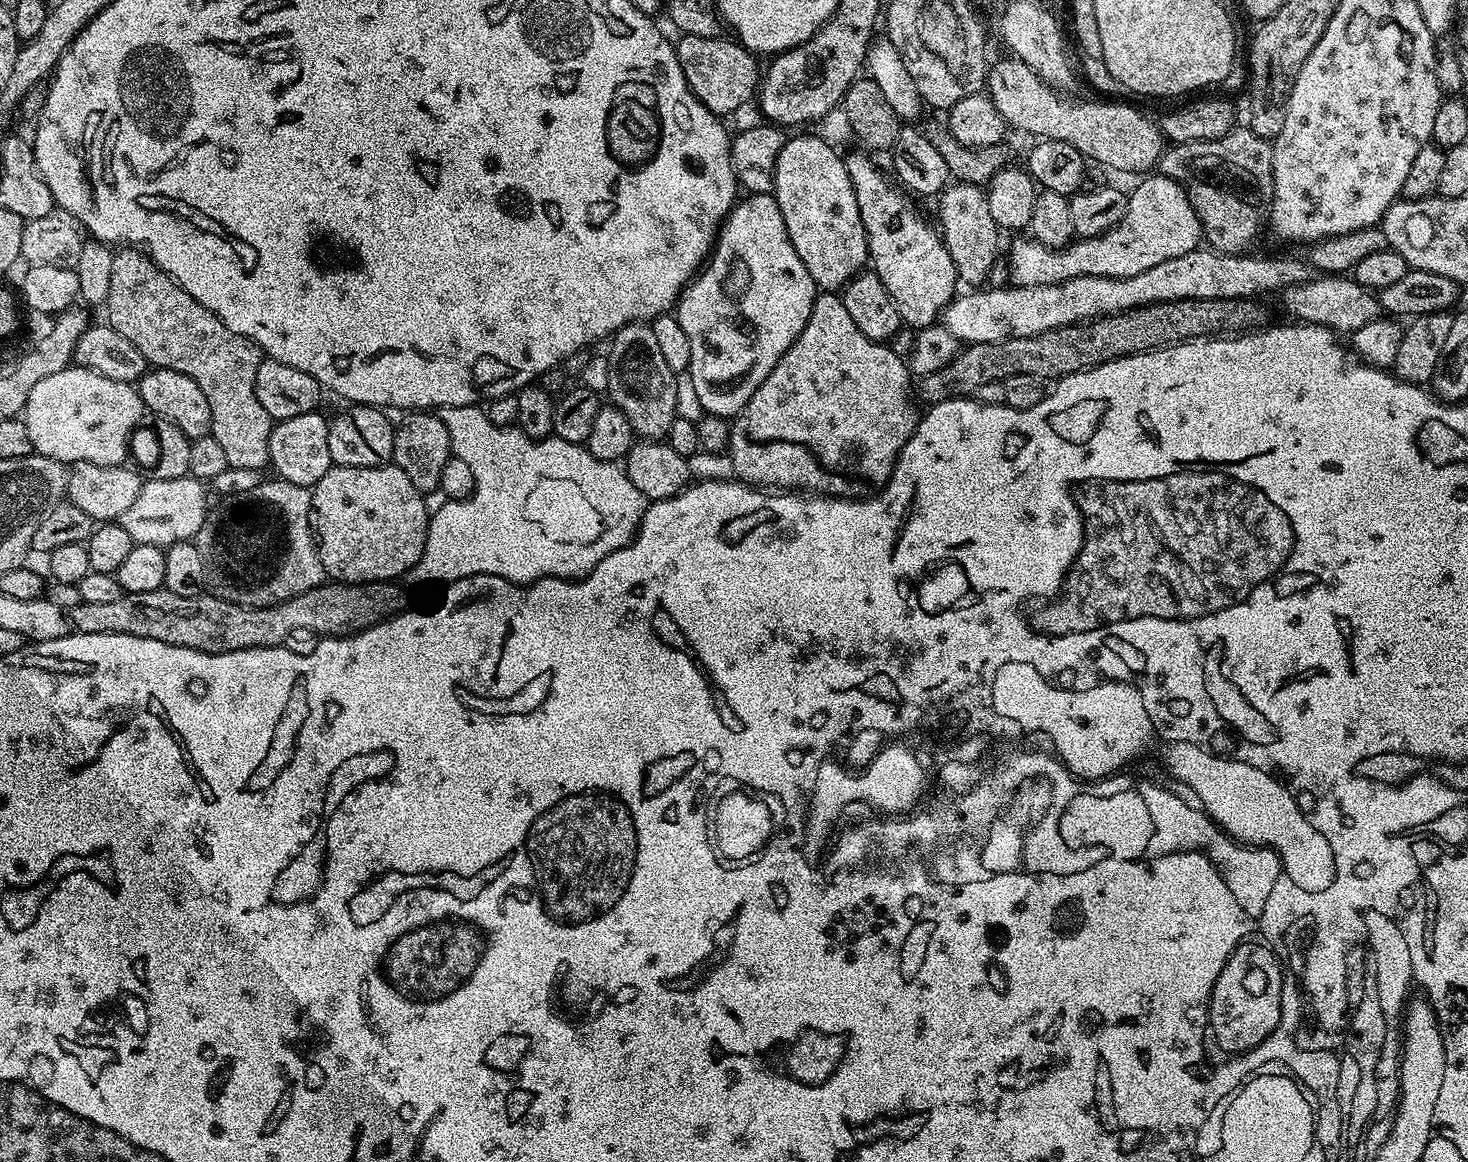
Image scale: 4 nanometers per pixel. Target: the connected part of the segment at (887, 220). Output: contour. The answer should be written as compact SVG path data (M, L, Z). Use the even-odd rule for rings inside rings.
M859 151L847 153L844 165L852 179L854 198L858 198L871 271L876 272L878 278L882 278L882 286L890 290L901 321L913 330L928 328L941 319L944 307L957 295L956 267L939 231L912 209L913 201L893 183L889 173L884 173L867 151Z

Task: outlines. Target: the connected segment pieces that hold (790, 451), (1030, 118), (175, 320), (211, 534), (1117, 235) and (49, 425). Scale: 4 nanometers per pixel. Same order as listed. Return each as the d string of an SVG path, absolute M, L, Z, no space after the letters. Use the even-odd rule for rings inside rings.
M821 291L810 310L810 318L806 322L802 334L798 334L798 338L790 346L790 350L786 350L786 354L782 354L778 366L774 366L774 370L770 370L766 382L762 382L762 386L758 386L758 390L754 390L754 394L750 394L750 402L746 402L744 409L737 412L731 421L732 433L728 439L726 454L732 459L732 471L735 479L743 480L745 484L763 486L768 490L807 490L812 494L827 494L845 500L867 498L879 492L892 477L892 471L896 465L896 459L900 456L902 446L906 446L906 442L914 434L918 423L918 411L916 412L911 400L914 392L913 389L912 392L908 389L908 380L910 381L910 373L905 357L899 356L887 343L879 344L868 340L866 334L862 334L862 330L858 330L858 326L854 326L843 299L836 292Z
M1015 58L1007 59L989 67L986 92L1009 129L1017 128L1031 138L1070 142L1089 161L1112 172L1148 174L1159 165L1166 141L1155 119L1147 120L1138 109L1122 104L1126 102L1107 104L1104 98L1068 100L1072 98L1057 92L1033 68Z
M132 246L121 247L112 257L107 308L107 323L118 330L118 334L130 338L130 342L142 350L149 365L178 370L178 374L186 374L186 378L194 378L194 382L198 382L202 394L206 394L206 402L210 402L210 435L218 438L229 468L264 470L269 467L270 434L274 421L266 410L262 410L262 402L258 402L254 390L254 378L258 374L262 353L253 340L242 334L234 334L213 312L206 310L202 302L190 298L190 294L186 294L186 290L170 279L147 254Z
M279 478L263 479L254 490L246 490L246 494L230 496L219 501L220 505L213 507L204 517L202 526L194 538L198 546L198 554L202 554L202 567L206 569L206 588L213 596L226 602L240 604L244 608L270 608L278 604L285 604L290 598L298 594L306 594L306 590L314 590L318 585L325 583L326 573L320 561L320 549L314 535L314 517L312 514L312 489L294 486L294 482L286 482Z
M1148 174L1141 180L1127 197L1121 220L1099 236L1073 239L1065 248L1047 248L1033 238L1018 241L1008 252L1011 283L1021 288L1101 274L1106 278L1130 278L1158 266L1158 262L1166 262L1166 258L1182 258L1182 254L1201 247L1200 219L1183 183L1163 174Z
M69 366L58 374L50 374L50 378L42 378L30 390L22 419L30 434L33 453L61 460L66 466L76 462L114 466L129 459L132 434L145 412L140 393L133 385L114 382L114 378L106 378L89 368Z

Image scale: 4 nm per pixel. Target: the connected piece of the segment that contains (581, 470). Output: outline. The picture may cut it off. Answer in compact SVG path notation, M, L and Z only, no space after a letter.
M474 404L442 408L439 409L438 415L450 434L452 455L462 458L462 462L466 462L466 466L470 466L470 471L474 474L474 490L472 495L464 500L445 499L443 501L444 505L437 512L435 509L431 513L428 522L428 533L426 534L426 546L422 550L422 558L418 558L418 562L412 567L410 573L410 579L414 583L447 586L455 582L455 580L470 578L478 574L490 574L498 578L506 578L511 584L522 584L525 586L547 576L556 576L559 580L575 582L581 576L586 576L589 572L592 572L594 566L598 566L598 562L602 562L602 558L606 558L614 550L625 548L635 537L636 530L640 526L640 520L644 517L644 511L648 508L650 502L642 494L642 490L637 490L634 482L630 482L630 478L625 474L623 467L619 463L594 458L594 454L590 454L585 445L566 442L555 434L546 436L542 440L533 440L519 426L509 426L506 428L498 426L494 422L490 422L488 413L483 407Z

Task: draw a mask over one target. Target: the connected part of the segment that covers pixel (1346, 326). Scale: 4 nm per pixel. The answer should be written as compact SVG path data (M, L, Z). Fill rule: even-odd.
M1320 274L1304 284L1290 286L1282 293L1284 308L1289 317L1305 324L1321 324L1337 334L1357 332L1368 322L1381 319L1380 301L1369 289L1344 274Z

